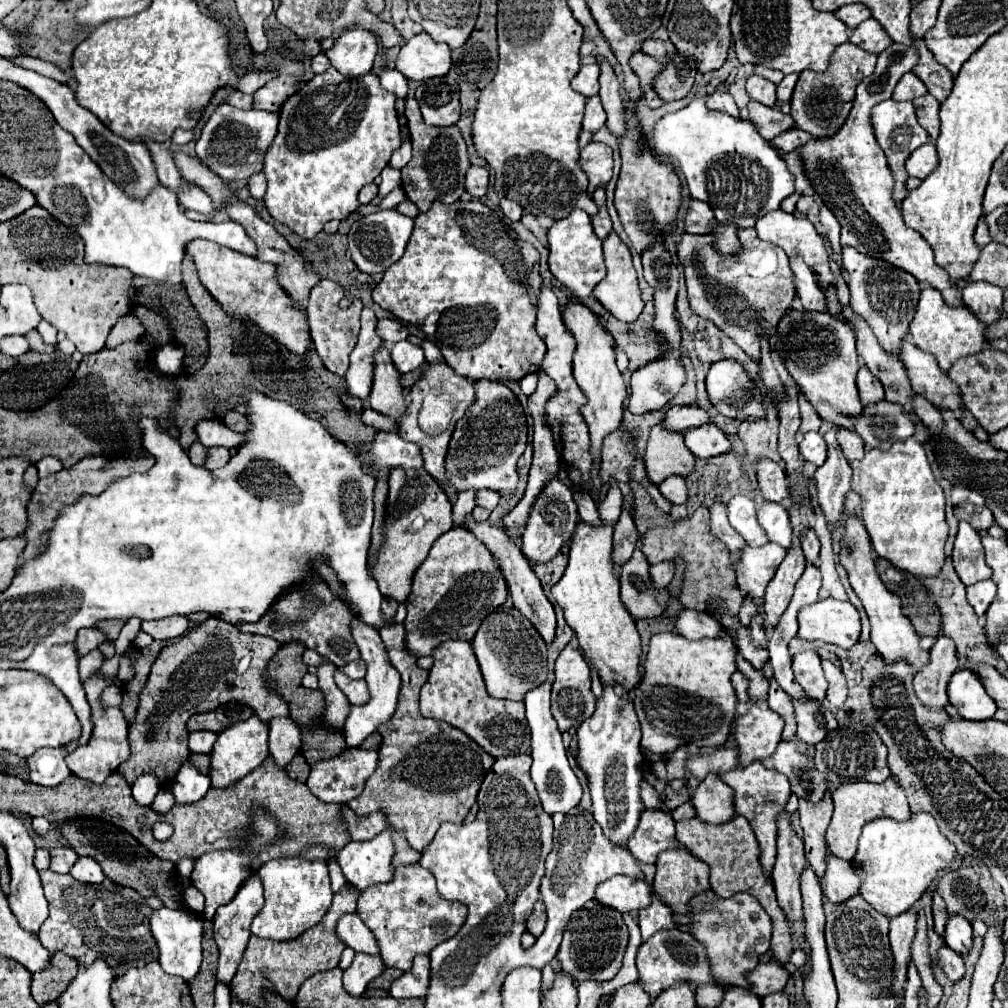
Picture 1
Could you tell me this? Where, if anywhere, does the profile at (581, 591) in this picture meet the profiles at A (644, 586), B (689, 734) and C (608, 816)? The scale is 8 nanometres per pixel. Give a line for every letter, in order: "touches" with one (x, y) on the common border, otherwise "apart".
A: touches (621, 600)
B: touches (639, 680)
C: touches (612, 680)

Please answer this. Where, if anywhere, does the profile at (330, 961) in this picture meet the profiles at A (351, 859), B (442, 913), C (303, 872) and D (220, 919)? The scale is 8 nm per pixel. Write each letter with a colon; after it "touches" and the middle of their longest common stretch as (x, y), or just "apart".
A: touches (353, 887)
B: touches (357, 900)
C: touches (300, 933)
D: touches (239, 960)

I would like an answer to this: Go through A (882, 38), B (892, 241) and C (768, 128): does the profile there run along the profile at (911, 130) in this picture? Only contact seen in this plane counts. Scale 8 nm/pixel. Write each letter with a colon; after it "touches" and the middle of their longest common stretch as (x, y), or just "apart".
A: apart
B: touches (883, 148)
C: apart

